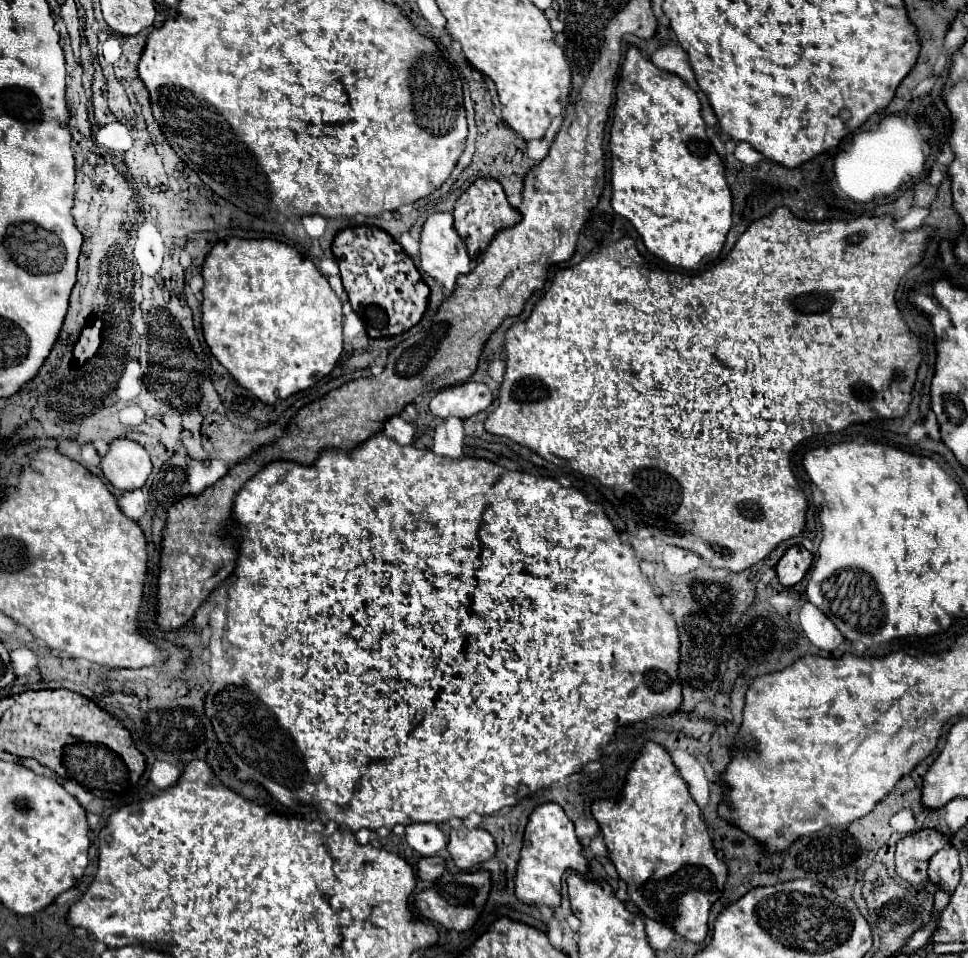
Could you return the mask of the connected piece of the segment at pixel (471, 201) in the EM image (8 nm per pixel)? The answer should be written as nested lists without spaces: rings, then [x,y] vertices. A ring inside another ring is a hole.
[[[477,179],[459,199],[457,199],[457,205],[455,205],[455,211],[453,211],[453,217],[455,217],[455,229],[459,233],[459,237],[465,241],[467,249],[469,249],[469,255],[473,261],[477,261],[483,251],[489,247],[489,243],[493,241],[493,237],[507,229],[507,227],[513,227],[515,223],[519,223],[519,213],[517,209],[513,209],[505,197],[505,191],[503,187],[493,179]]]

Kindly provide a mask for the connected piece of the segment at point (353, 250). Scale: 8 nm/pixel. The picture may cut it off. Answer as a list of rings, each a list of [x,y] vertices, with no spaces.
[[[349,227],[337,233],[333,241],[333,255],[341,269],[341,279],[345,291],[349,295],[349,303],[353,311],[363,319],[369,337],[391,337],[401,335],[403,331],[417,325],[427,309],[429,287],[421,279],[413,259],[401,249],[401,245],[383,229],[379,227]]]

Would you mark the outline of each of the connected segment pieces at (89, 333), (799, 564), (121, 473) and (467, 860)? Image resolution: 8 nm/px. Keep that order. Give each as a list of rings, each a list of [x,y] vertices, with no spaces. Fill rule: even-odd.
[[[87,325],[73,347],[72,354],[77,364],[84,364],[92,358],[99,345],[101,345],[101,325]]]
[[[793,545],[791,549],[787,549],[787,553],[779,559],[775,567],[779,575],[779,583],[785,587],[793,587],[805,577],[811,565],[813,565],[813,555],[805,547]]]
[[[115,439],[109,453],[101,459],[101,469],[119,491],[141,489],[151,473],[149,453],[135,441]]]
[[[461,825],[459,829],[451,831],[447,849],[457,867],[469,869],[477,863],[483,863],[483,861],[489,861],[491,857],[495,857],[497,845],[489,831],[479,829],[479,827],[469,831],[465,825]]]

